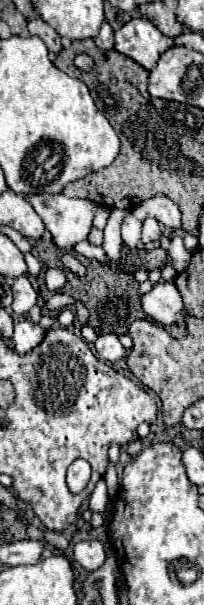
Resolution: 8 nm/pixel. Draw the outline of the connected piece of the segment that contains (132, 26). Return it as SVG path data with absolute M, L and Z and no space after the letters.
M140 17L140 19L128 21L122 29L116 31L114 49L134 59L146 71L152 71L156 67L158 57L172 45L174 45L174 39L162 35L148 19Z

